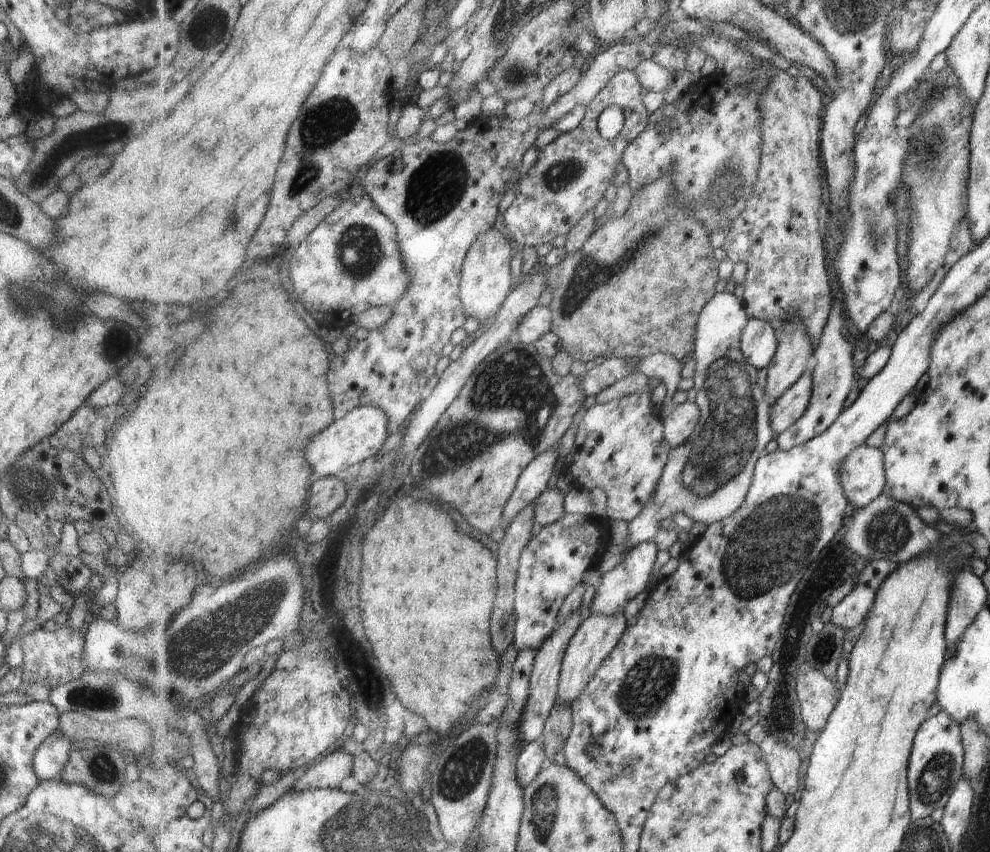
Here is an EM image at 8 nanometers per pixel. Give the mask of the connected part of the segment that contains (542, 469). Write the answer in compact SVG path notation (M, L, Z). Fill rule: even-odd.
M557 448L541 453L527 468L518 480L516 489L507 501L502 518L507 520L507 528L535 499L549 489L551 476L557 464Z

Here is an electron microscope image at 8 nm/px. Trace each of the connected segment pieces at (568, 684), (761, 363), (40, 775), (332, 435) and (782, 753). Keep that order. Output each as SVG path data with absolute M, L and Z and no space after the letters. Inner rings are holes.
M616 613L611 617L602 614L590 614L582 622L575 636L571 639L569 648L566 650L556 704L571 706L571 703L574 703L582 696L582 692L594 680L599 669L602 668L603 662L614 652L615 647L622 640L627 627L627 620L623 613Z
M750 319L743 331L740 347L747 362L760 371L774 361L778 344L777 334L768 321Z
M57 730L47 736L32 758L36 777L41 781L57 779L67 762L70 746L70 740Z
M355 407L345 417L336 420L325 432L307 440L307 462L313 466L313 472L319 478L342 476L349 466L375 456L389 435L387 413L379 407Z
M769 735L762 742L764 757L768 762L768 767L774 785L784 792L797 797L799 795L799 782L801 779L800 754L787 743L778 741L774 736Z

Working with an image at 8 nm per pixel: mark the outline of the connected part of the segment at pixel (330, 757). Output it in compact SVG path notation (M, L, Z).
M343 749L329 752L321 761L313 764L291 791L338 789L347 776L353 776L354 758L354 755L345 753Z

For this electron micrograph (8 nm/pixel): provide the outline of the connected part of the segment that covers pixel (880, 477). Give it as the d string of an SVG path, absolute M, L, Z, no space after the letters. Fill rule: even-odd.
M861 445L842 464L841 482L848 500L856 509L869 506L886 489L883 449Z

